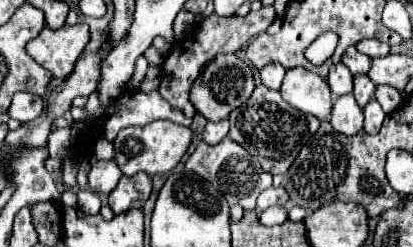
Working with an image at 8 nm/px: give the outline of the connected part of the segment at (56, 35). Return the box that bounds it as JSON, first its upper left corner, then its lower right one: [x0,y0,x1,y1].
[27,23,89,79]

